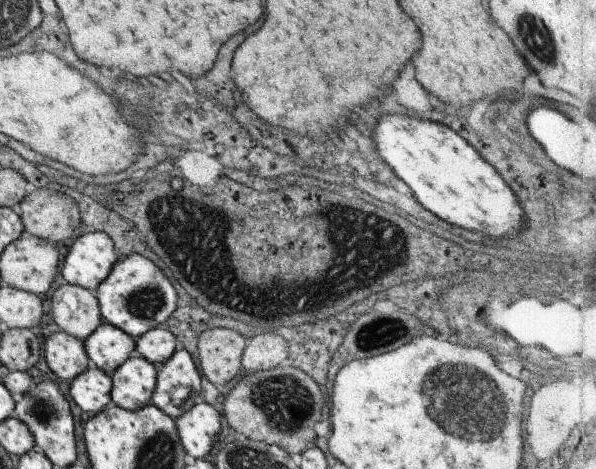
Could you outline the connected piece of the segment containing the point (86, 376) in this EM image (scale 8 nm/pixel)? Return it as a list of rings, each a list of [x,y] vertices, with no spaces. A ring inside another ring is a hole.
[[[95,366],[76,376],[70,384],[70,394],[88,416],[99,414],[111,402],[112,378]]]

